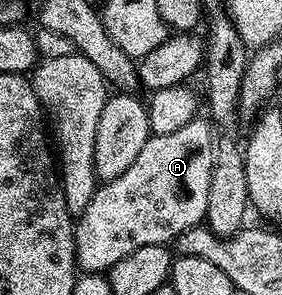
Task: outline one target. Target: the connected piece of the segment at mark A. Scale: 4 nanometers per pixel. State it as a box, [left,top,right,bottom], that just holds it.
[73,118,215,273]

